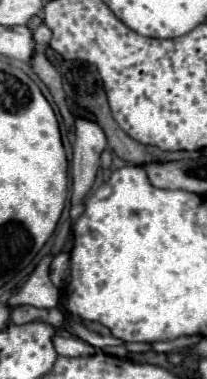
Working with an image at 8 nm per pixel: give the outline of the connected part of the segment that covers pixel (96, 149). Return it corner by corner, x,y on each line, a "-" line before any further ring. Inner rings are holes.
75,119
75,143
73,143
73,167
71,167
71,179
73,179
73,207
71,217
77,219
83,211
81,199
91,189
97,169
99,169
99,157
103,149
107,147
107,137
101,131
101,127
95,121
89,119

